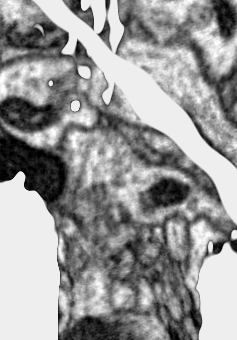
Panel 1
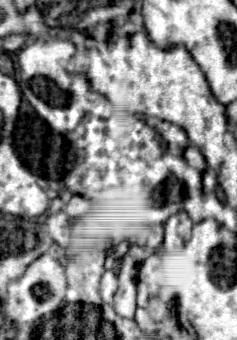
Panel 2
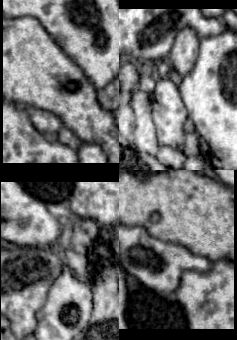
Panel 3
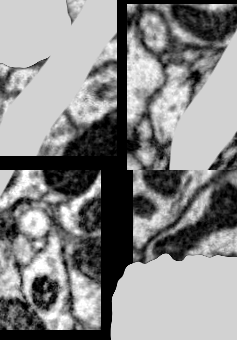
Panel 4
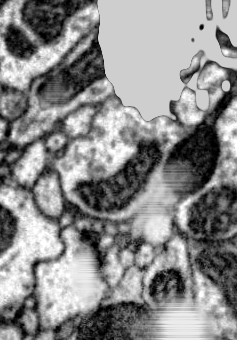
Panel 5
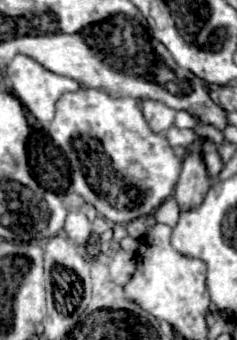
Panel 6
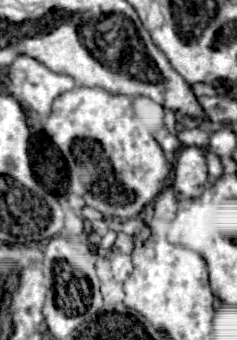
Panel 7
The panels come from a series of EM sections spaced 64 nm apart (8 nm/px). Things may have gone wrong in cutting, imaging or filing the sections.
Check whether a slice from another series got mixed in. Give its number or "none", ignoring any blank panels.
none

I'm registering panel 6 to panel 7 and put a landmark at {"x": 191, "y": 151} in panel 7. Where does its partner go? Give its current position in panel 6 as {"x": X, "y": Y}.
{"x": 197, "y": 144}

